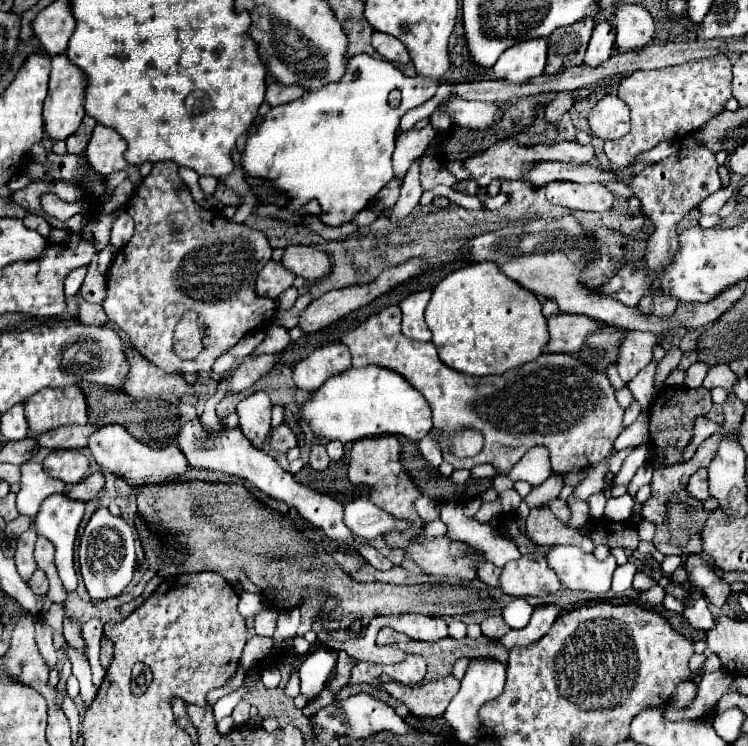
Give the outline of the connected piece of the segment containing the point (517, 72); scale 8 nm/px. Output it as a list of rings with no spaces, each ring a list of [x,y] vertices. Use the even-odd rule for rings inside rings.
[[[527,40],[523,44],[515,44],[499,56],[493,74],[499,80],[507,80],[513,84],[527,82],[545,70],[547,62],[547,42],[545,40]]]

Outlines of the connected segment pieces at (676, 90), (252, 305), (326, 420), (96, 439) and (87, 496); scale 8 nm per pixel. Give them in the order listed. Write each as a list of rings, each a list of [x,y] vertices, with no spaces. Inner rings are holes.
[[[715,56],[681,66],[639,70],[621,80],[617,94],[631,108],[631,130],[619,140],[605,142],[605,154],[611,168],[621,170],[659,142],[681,142],[697,132],[709,118],[723,112],[725,102],[731,98],[731,62],[727,56]]]
[[[167,160],[167,162],[157,162],[157,164],[153,166],[151,174],[141,180],[141,184],[135,188],[131,200],[127,202],[127,212],[129,212],[131,218],[135,220],[135,234],[133,234],[133,238],[131,238],[121,250],[117,250],[115,260],[113,260],[113,264],[111,264],[109,272],[107,272],[107,286],[109,286],[109,290],[107,290],[107,298],[105,298],[105,302],[103,302],[103,310],[105,310],[107,318],[109,318],[119,330],[123,330],[123,332],[129,336],[129,340],[135,344],[135,348],[139,350],[141,356],[145,356],[151,364],[155,364],[157,368],[161,368],[161,370],[167,372],[167,374],[177,374],[177,372],[179,372],[179,374],[187,374],[187,372],[189,372],[189,374],[209,372],[211,366],[213,366],[213,362],[215,362],[221,354],[225,354],[227,350],[231,350],[247,332],[253,332],[255,328],[267,328],[267,326],[269,326],[269,320],[275,316],[277,302],[271,300],[271,298],[259,298],[259,296],[255,294],[255,278],[257,278],[257,272],[259,272],[259,268],[263,268],[263,266],[271,260],[271,252],[273,252],[271,246],[269,246],[269,242],[267,242],[267,238],[265,238],[261,232],[247,228],[245,224],[233,224],[233,222],[229,222],[225,216],[221,216],[221,214],[215,212],[215,210],[203,210],[203,208],[199,208],[199,206],[193,202],[187,186],[183,184],[183,180],[181,180],[181,176],[179,176],[179,166],[177,166],[175,162],[169,162],[169,160]],[[187,310],[195,310],[195,312],[199,314],[201,322],[205,322],[205,326],[207,326],[207,340],[205,340],[205,344],[203,344],[205,348],[203,348],[203,352],[201,352],[195,360],[181,360],[181,358],[177,358],[175,352],[173,352],[173,330],[175,330],[175,324],[179,322],[179,318],[181,318]]]
[[[375,366],[349,368],[339,376],[331,376],[303,406],[303,418],[317,438],[339,440],[343,444],[377,436],[405,436],[417,442],[433,426],[431,408],[423,400],[423,394],[415,392],[397,372]]]
[[[109,424],[103,428],[97,428],[93,432],[93,436],[89,438],[89,450],[95,458],[95,462],[119,476],[119,478],[133,478],[133,480],[145,480],[145,484],[169,484],[171,480],[175,480],[177,476],[185,474],[189,470],[189,464],[183,456],[183,452],[179,452],[179,448],[175,448],[175,444],[167,446],[167,448],[149,448],[145,444],[141,444],[139,440],[135,440],[123,426],[117,424]]]
[[[95,472],[91,476],[87,476],[85,480],[81,480],[79,484],[75,484],[69,492],[67,498],[69,500],[81,500],[81,502],[89,502],[101,496],[101,490],[105,486],[105,478],[101,472]]]

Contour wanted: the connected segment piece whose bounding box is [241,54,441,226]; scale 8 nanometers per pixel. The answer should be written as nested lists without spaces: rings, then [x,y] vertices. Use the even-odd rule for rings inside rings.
[[[367,54],[351,56],[339,84],[329,84],[319,92],[305,92],[291,104],[271,108],[257,130],[249,134],[241,164],[253,178],[267,180],[287,196],[289,206],[273,218],[297,226],[305,224],[301,206],[317,200],[321,206],[317,218],[323,224],[347,224],[395,176],[391,156],[401,116],[431,100],[439,84],[441,80],[423,76],[407,78],[391,62]],[[391,90],[399,90],[403,96],[397,108],[387,102]]]

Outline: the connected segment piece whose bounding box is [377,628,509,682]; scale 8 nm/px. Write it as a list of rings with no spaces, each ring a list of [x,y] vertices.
[[[385,628],[385,630],[381,630],[381,634],[377,636],[377,644],[379,644],[379,646],[387,646],[387,644],[389,644],[389,646],[395,646],[395,648],[405,650],[407,654],[411,652],[411,654],[423,656],[425,662],[427,662],[427,676],[425,676],[427,682],[439,680],[439,678],[445,678],[445,676],[451,676],[451,674],[453,674],[453,664],[455,664],[459,658],[471,658],[471,660],[475,660],[475,658],[487,658],[487,656],[491,656],[491,658],[495,658],[497,662],[507,664],[507,656],[509,656],[509,652],[507,652],[497,640],[491,640],[491,638],[485,638],[485,636],[479,638],[479,640],[473,640],[473,638],[469,638],[469,636],[465,636],[465,638],[461,638],[461,640],[447,638],[447,640],[439,640],[439,642],[427,644],[427,642],[417,642],[417,640],[399,636],[397,632]]]

